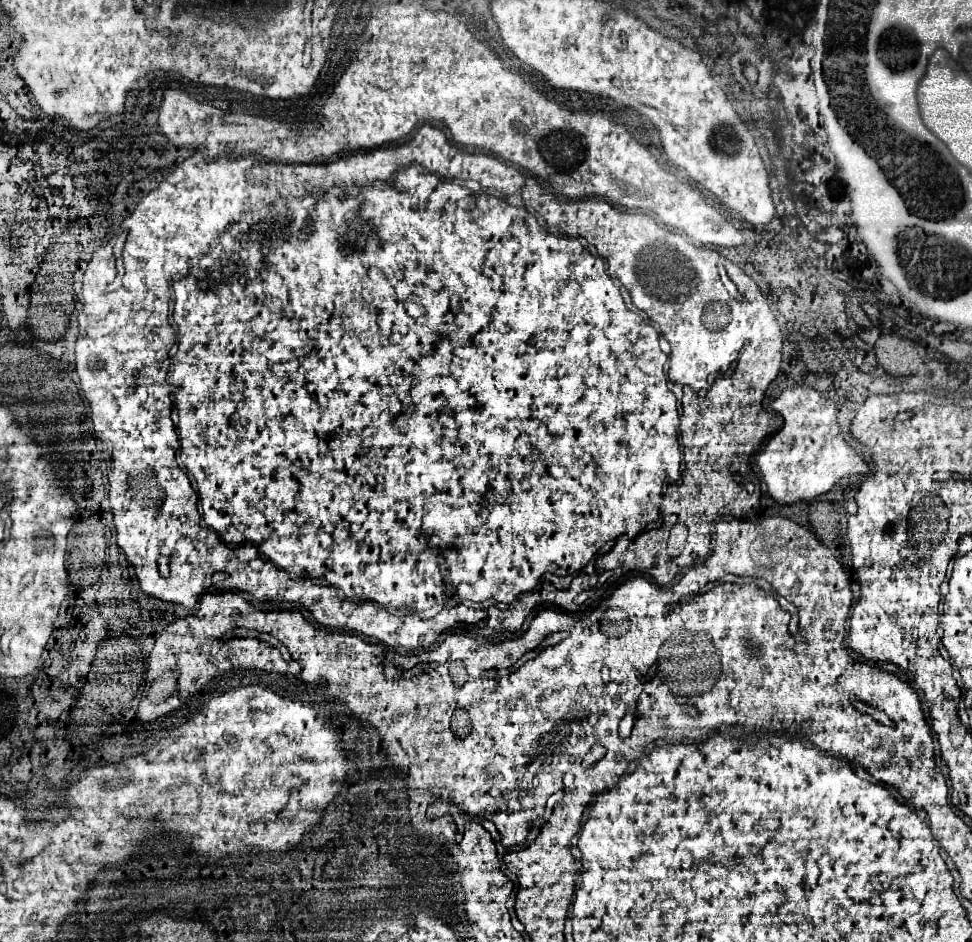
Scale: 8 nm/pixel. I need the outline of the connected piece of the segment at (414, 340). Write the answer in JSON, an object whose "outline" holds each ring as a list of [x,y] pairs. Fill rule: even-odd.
{"outline":[[[424,125],[424,127],[420,127],[420,129],[418,129],[418,131],[416,131],[416,135],[414,135],[414,137],[412,137],[412,139],[410,139],[410,141],[406,141],[406,143],[404,143],[404,151],[412,151],[412,165],[410,165],[410,167],[406,167],[406,169],[404,169],[404,171],[400,171],[400,173],[396,173],[396,177],[394,177],[394,181],[392,181],[392,183],[390,183],[390,185],[388,185],[388,187],[378,187],[378,185],[362,185],[362,187],[358,187],[358,185],[354,185],[354,181],[350,181],[350,177],[348,177],[348,175],[350,175],[350,173],[348,173],[348,159],[350,159],[350,157],[340,157],[340,159],[336,159],[336,161],[330,161],[330,163],[312,163],[312,165],[276,165],[276,163],[268,163],[268,161],[258,161],[258,159],[256,159],[256,157],[236,157],[236,159],[234,159],[234,157],[220,157],[220,159],[212,159],[212,161],[208,161],[208,159],[204,159],[204,155],[202,155],[202,153],[194,153],[194,155],[192,155],[192,157],[190,157],[190,159],[186,159],[186,161],[184,161],[184,163],[180,163],[180,165],[178,165],[178,169],[176,169],[176,171],[174,171],[174,173],[170,173],[170,175],[168,175],[168,177],[166,177],[166,179],[164,179],[164,181],[162,181],[162,183],[160,183],[160,185],[158,185],[158,187],[156,187],[156,189],[154,189],[154,191],[150,191],[150,193],[148,193],[148,195],[146,195],[146,197],[144,197],[144,199],[141,199],[141,201],[140,201],[140,203],[138,203],[138,207],[136,207],[136,208],[135,208],[135,209],[134,209],[134,211],[132,211],[132,213],[131,213],[131,214],[130,214],[130,216],[129,216],[129,217],[128,217],[128,218],[126,218],[126,219],[125,219],[125,220],[124,220],[124,221],[123,221],[123,222],[122,222],[122,225],[121,225],[121,227],[128,227],[128,237],[126,237],[126,241],[124,241],[124,247],[122,247],[122,263],[124,263],[124,277],[122,277],[122,287],[120,287],[120,289],[114,289],[114,291],[108,291],[108,295],[82,295],[82,297],[80,297],[80,301],[78,301],[78,311],[76,311],[76,323],[78,323],[78,325],[80,325],[80,339],[78,339],[78,341],[76,341],[76,373],[78,373],[78,377],[80,377],[80,383],[82,383],[82,389],[84,389],[84,395],[86,395],[86,399],[88,399],[88,401],[90,401],[90,411],[92,411],[92,415],[91,415],[91,419],[92,419],[92,422],[93,422],[93,426],[94,426],[94,435],[95,435],[95,437],[96,437],[96,438],[97,438],[97,439],[98,439],[98,440],[99,440],[99,441],[100,441],[100,443],[102,443],[102,445],[104,445],[104,446],[112,446],[112,450],[110,450],[110,455],[111,455],[111,457],[110,457],[110,463],[109,463],[109,464],[108,464],[108,483],[110,483],[110,487],[108,487],[108,497],[110,497],[110,505],[112,505],[112,517],[114,517],[114,527],[116,527],[116,537],[114,537],[114,545],[110,545],[110,537],[108,537],[108,539],[100,539],[100,537],[92,537],[92,535],[82,535],[82,533],[74,533],[74,531],[72,531],[72,553],[98,553],[98,551],[102,551],[102,553],[104,553],[104,555],[110,555],[110,553],[122,553],[122,555],[128,555],[128,559],[132,559],[132,567],[136,567],[136,575],[140,575],[140,591],[142,591],[142,593],[144,593],[144,595],[146,595],[146,597],[156,597],[156,599],[160,599],[160,601],[166,601],[166,603],[170,603],[170,607],[172,607],[172,609],[174,609],[174,613],[182,613],[182,611],[186,611],[186,613],[188,613],[188,611],[192,611],[192,609],[194,609],[194,605],[196,605],[196,603],[198,603],[198,599],[200,599],[200,597],[202,597],[202,593],[204,593],[204,592],[205,592],[205,591],[206,591],[206,587],[210,587],[210,589],[224,589],[224,591],[240,591],[240,592],[241,592],[241,591],[242,591],[242,592],[244,592],[244,593],[250,593],[250,595],[252,595],[252,597],[256,597],[256,599],[257,599],[257,600],[258,600],[258,601],[272,601],[272,599],[276,599],[276,601],[279,601],[279,602],[291,602],[291,603],[300,603],[300,605],[304,605],[304,607],[306,607],[306,609],[308,609],[308,611],[310,611],[310,613],[312,613],[312,617],[314,617],[314,619],[316,619],[316,621],[318,621],[318,623],[322,623],[322,625],[326,625],[326,627],[336,627],[336,629],[348,629],[348,631],[358,631],[358,633],[362,633],[362,635],[366,635],[366,637],[374,637],[374,639],[377,639],[377,640],[379,640],[379,641],[380,641],[380,642],[381,642],[381,643],[382,643],[382,644],[383,644],[383,645],[385,645],[385,646],[387,646],[387,647],[390,647],[390,648],[398,648],[398,647],[408,647],[408,649],[416,649],[416,647],[422,647],[422,649],[428,649],[428,647],[430,647],[430,645],[432,645],[432,644],[434,644],[434,643],[435,643],[435,642],[436,642],[436,641],[437,641],[437,638],[438,638],[438,637],[439,637],[439,635],[440,635],[440,634],[441,634],[441,632],[443,632],[443,631],[445,631],[445,630],[447,630],[447,629],[449,629],[449,628],[458,628],[458,627],[462,627],[462,628],[469,628],[469,627],[470,627],[470,625],[471,625],[471,626],[472,626],[472,625],[474,625],[474,624],[476,624],[476,623],[477,623],[477,622],[478,622],[478,621],[479,621],[479,620],[485,620],[485,621],[491,621],[491,628],[492,628],[492,629],[493,629],[493,630],[495,630],[495,631],[496,631],[496,632],[504,632],[504,631],[509,631],[509,632],[512,632],[512,633],[514,633],[514,632],[516,632],[516,631],[519,631],[519,630],[520,630],[520,629],[521,629],[521,627],[522,627],[522,625],[523,625],[523,623],[524,623],[524,621],[525,621],[525,619],[526,619],[526,617],[527,617],[527,616],[528,616],[528,615],[529,615],[529,614],[530,614],[530,612],[531,612],[531,611],[532,611],[532,610],[533,610],[533,608],[534,608],[534,607],[535,607],[535,606],[531,606],[531,605],[530,605],[530,603],[528,603],[528,602],[529,602],[529,601],[528,601],[528,600],[526,600],[526,597],[523,597],[523,598],[522,598],[522,600],[519,600],[519,601],[517,601],[517,603],[518,603],[518,604],[517,604],[517,608],[509,608],[509,609],[507,609],[507,610],[505,610],[505,611],[504,611],[504,612],[503,612],[503,615],[502,615],[502,612],[500,612],[500,611],[499,611],[499,610],[498,610],[498,609],[497,609],[497,608],[496,608],[496,607],[491,607],[491,608],[490,608],[490,609],[488,609],[488,610],[487,610],[487,611],[484,611],[484,614],[483,614],[483,616],[479,616],[479,615],[477,615],[477,614],[476,614],[476,613],[475,613],[475,610],[474,610],[474,609],[472,609],[472,608],[468,608],[468,607],[466,607],[466,606],[464,606],[464,605],[462,605],[462,604],[460,604],[460,603],[466,603],[466,601],[482,601],[482,599],[494,599],[494,601],[496,601],[496,603],[512,603],[512,601],[514,601],[514,599],[516,599],[516,597],[517,597],[517,595],[519,595],[519,594],[521,594],[521,593],[526,593],[526,591],[532,591],[532,589],[534,589],[534,587],[536,587],[536,585],[538,585],[538,583],[540,583],[540,581],[542,581],[542,577],[544,577],[544,573],[548,573],[548,571],[550,571],[550,573],[556,573],[556,575],[570,575],[570,573],[574,573],[574,571],[578,571],[578,569],[582,569],[582,567],[586,567],[586,563],[588,563],[588,561],[592,561],[592,559],[594,559],[594,557],[596,557],[596,553],[598,553],[598,549],[600,549],[600,547],[602,547],[602,545],[604,545],[604,543],[606,543],[606,541],[610,541],[610,539],[616,539],[616,537],[618,537],[618,535],[628,535],[628,537],[636,537],[636,535],[638,535],[638,533],[640,533],[640,531],[644,531],[644,529],[646,529],[646,525],[648,525],[648,523],[654,523],[654,521],[656,521],[656,519],[658,519],[658,509],[660,509],[660,511],[662,511],[662,527],[660,527],[660,529],[652,529],[652,531],[648,531],[648,533],[640,533],[640,535],[638,535],[638,537],[636,537],[636,539],[634,539],[634,541],[630,541],[630,543],[626,543],[626,551],[624,551],[624,557],[622,557],[622,563],[620,563],[620,553],[618,553],[618,555],[616,555],[616,549],[614,549],[614,553],[608,553],[608,555],[610,555],[610,559],[612,559],[612,555],[614,555],[614,559],[618,559],[618,561],[610,561],[610,563],[616,563],[616,565],[612,565],[612,567],[610,567],[610,571],[620,571],[620,573],[608,573],[608,575],[624,575],[624,573],[628,573],[628,571],[638,571],[638,573],[644,573],[644,563],[664,563],[664,561],[666,561],[666,539],[658,539],[658,537],[660,537],[660,535],[666,535],[666,533],[668,533],[668,531],[670,531],[670,529],[672,529],[672,525],[674,525],[674,523],[678,523],[678,521],[682,521],[682,523],[686,523],[686,525],[688,525],[688,527],[690,527],[690,533],[698,533],[698,531],[706,531],[706,533],[710,533],[710,521],[732,521],[732,519],[746,519],[746,517],[754,517],[754,515],[756,515],[756,511],[758,511],[758,507],[760,507],[760,481],[758,481],[758,477],[756,477],[756,475],[754,475],[754,471],[752,471],[752,461],[750,461],[750,459],[752,459],[752,457],[754,457],[754,451],[758,451],[758,447],[760,447],[760,445],[762,445],[762,441],[764,441],[764,439],[766,439],[766,435],[772,435],[772,433],[776,433],[776,431],[778,431],[778,429],[780,429],[780,427],[782,427],[782,419],[780,419],[780,417],[778,417],[778,415],[772,415],[772,413],[766,413],[766,411],[764,411],[764,407],[762,407],[762,399],[764,399],[764,391],[766,391],[766,389],[768,389],[768,385],[770,385],[770,383],[772,383],[772,381],[774,381],[774,379],[776,379],[776,377],[778,377],[778,373],[780,373],[780,365],[782,365],[782,355],[780,355],[780,351],[782,351],[782,339],[784,339],[784,337],[782,337],[782,331],[780,331],[780,325],[778,325],[778,321],[776,321],[776,317],[774,317],[774,313],[772,313],[772,311],[770,311],[770,307],[768,307],[768,303],[766,303],[766,297],[764,297],[764,295],[762,295],[762,291],[760,291],[760,289],[756,289],[756,299],[754,299],[754,303],[750,303],[750,301],[748,301],[748,303],[746,303],[746,301],[740,301],[740,297],[734,297],[734,295],[730,295],[730,293],[728,293],[728,289],[726,289],[726,287],[724,287],[724,283],[722,283],[722,279],[720,279],[720,273],[718,273],[718,253],[716,253],[716,251],[710,251],[710,249],[706,249],[706,247],[698,247],[698,245],[692,245],[692,243],[688,243],[688,241],[684,241],[684,239],[682,239],[682,237],[678,237],[678,235],[674,235],[674,233],[670,233],[670,239],[668,239],[668,233],[666,233],[666,231],[664,231],[664,229],[660,229],[660,227],[658,227],[658,225],[656,225],[656,221],[654,221],[654,219],[650,219],[650,217],[646,217],[646,215],[642,215],[642,213],[624,213],[624,211],[620,211],[620,209],[616,209],[616,207],[612,207],[612,205],[608,205],[608,203],[604,203],[604,201],[596,201],[596,199],[586,199],[586,201],[558,201],[558,199],[556,199],[556,195],[552,195],[552,193],[548,193],[548,191],[544,191],[544,189],[542,189],[542,187],[540,187],[540,183],[538,183],[538,181],[536,181],[536,179],[532,179],[532,177],[530,177],[530,175],[524,175],[524,173],[522,173],[522,171],[518,171],[518,169],[516,169],[516,167],[512,167],[512,165],[506,165],[506,163],[502,163],[502,161],[498,161],[498,159],[494,159],[494,157],[488,157],[488,155],[482,155],[482,153],[464,153],[464,151],[460,151],[460,149],[458,149],[458,147],[454,147],[454,145],[450,145],[450,143],[448,143],[448,139],[446,139],[446,135],[444,135],[444,133],[442,133],[442,131],[440,131],[440,129],[436,129],[436,127],[430,127],[430,125]],[[428,159],[440,159],[440,167],[448,167],[448,171],[450,171],[450,169],[452,169],[452,171],[456,171],[456,175],[464,175],[464,179],[476,179],[476,183],[478,183],[478,185],[480,185],[480,187],[482,187],[482,189],[484,189],[484,191],[496,191],[496,195],[500,195],[500,197],[504,197],[504,199],[508,199],[508,197],[510,197],[510,195],[516,195],[516,193],[520,193],[520,197],[522,197],[522,199],[524,199],[524,203],[526,203],[526,207],[528,207],[528,209],[530,209],[530,211],[532,211],[532,213],[534,213],[534,211],[538,211],[538,209],[540,209],[540,207],[542,207],[542,217],[544,217],[544,221],[546,221],[546,225],[548,225],[548,227],[554,227],[554,229],[556,229],[556,231],[560,231],[560,233],[564,233],[564,235],[568,235],[568,237],[558,237],[558,235],[554,235],[554,233],[550,233],[550,231],[546,231],[546,229],[544,229],[544,227],[542,227],[542,225],[538,225],[538,221],[536,221],[536,217],[534,217],[534,215],[532,215],[532,213],[528,213],[528,211],[526,211],[526,209],[522,209],[522,207],[512,207],[512,205],[510,205],[510,203],[508,203],[508,201],[504,201],[504,199],[500,199],[500,197],[494,197],[494,195],[488,195],[488,193],[474,193],[474,191],[470,191],[470,189],[466,189],[466,187],[462,187],[462,185],[456,185],[456,183],[452,183],[452,181],[446,181],[446,179],[442,179],[442,177],[438,177],[438,175],[434,175],[434,173],[424,173],[424,171],[418,171],[418,169],[416,169],[416,167],[414,167],[414,165],[416,165],[416,163],[428,163]],[[304,179],[308,179],[308,181],[312,181],[312,183],[310,183],[310,185],[314,185],[314,193],[308,193],[308,195],[302,195],[302,197],[290,197],[290,199],[288,199],[288,195],[292,195],[292,191],[296,191],[296,187],[298,187],[298,183],[304,183]],[[570,237],[582,237],[582,239],[586,239],[586,241],[588,241],[588,243],[590,243],[590,245],[594,245],[594,247],[596,247],[596,249],[598,249],[598,253],[600,253],[600,255],[602,255],[602,257],[604,257],[604,259],[606,259],[606,263],[608,263],[608,269],[606,269],[606,263],[604,263],[604,261],[602,261],[602,259],[600,259],[600,257],[596,257],[596,255],[592,255],[592,253],[590,253],[590,251],[588,251],[588,249],[586,249],[586,247],[584,247],[584,245],[582,245],[582,241],[578,241],[578,239],[570,239]],[[652,243],[670,243],[670,247],[676,247],[676,251],[680,251],[680,255],[684,255],[684,263],[688,263],[688,267],[692,267],[692,271],[688,271],[688,279],[680,279],[680,283],[676,283],[676,295],[668,295],[668,299],[660,299],[660,295],[652,295],[652,291],[648,291],[648,287],[644,287],[644,283],[640,283],[640,275],[636,275],[636,259],[640,259],[640,251],[644,251],[644,247],[652,247]],[[610,277],[616,277],[616,279],[620,279],[620,283],[622,283],[622,285],[624,285],[624,287],[626,287],[626,289],[628,289],[628,291],[630,291],[630,297],[632,297],[632,305],[634,305],[634,307],[636,307],[636,309],[640,309],[640,311],[644,311],[644,313],[646,313],[646,315],[648,315],[648,317],[650,317],[650,321],[652,321],[652,323],[654,323],[654,325],[656,325],[656,327],[658,327],[658,329],[660,329],[660,333],[662,333],[662,335],[664,335],[664,337],[666,337],[666,339],[668,339],[668,343],[670,343],[670,347],[672,347],[672,351],[670,351],[670,371],[668,371],[668,379],[670,379],[670,381],[672,381],[672,383],[678,383],[678,385],[682,385],[682,391],[684,391],[684,395],[682,395],[682,417],[680,417],[680,421],[678,421],[678,415],[676,415],[676,423],[680,423],[680,443],[682,443],[682,447],[684,447],[684,465],[686,465],[686,469],[684,469],[684,473],[682,473],[682,485],[680,485],[680,481],[679,481],[679,482],[678,482],[678,483],[674,483],[674,481],[678,481],[678,479],[680,479],[680,465],[682,465],[682,453],[680,453],[680,445],[678,445],[678,439],[672,439],[672,431],[664,431],[664,423],[660,423],[660,415],[664,415],[664,411],[678,411],[678,409],[676,409],[676,397],[674,397],[674,393],[672,393],[672,391],[668,391],[668,387],[666,387],[666,373],[664,373],[664,363],[666,363],[666,361],[668,361],[668,357],[666,357],[666,353],[662,353],[662,351],[660,351],[660,347],[658,347],[658,337],[660,337],[660,333],[658,333],[658,331],[656,331],[656,329],[654,329],[654,327],[652,327],[652,325],[648,325],[648,323],[646,323],[646,321],[644,321],[644,319],[642,319],[642,317],[640,317],[640,315],[638,315],[638,313],[634,313],[634,311],[630,311],[630,309],[628,309],[628,307],[626,307],[626,305],[624,305],[624,301],[622,301],[622,295],[620,295],[620,291],[618,291],[618,287],[616,287],[616,285],[614,285],[614,283],[612,283],[612,279],[610,279]],[[172,283],[174,283],[174,307],[172,307],[172,314],[171,314],[171,316],[170,316],[170,315],[168,315],[168,307],[170,307],[170,287],[172,287]],[[624,319],[640,319],[640,323],[644,323],[644,327],[628,327],[628,323],[624,323]],[[82,325],[84,325],[84,335],[86,335],[86,333],[88,333],[88,339],[96,339],[96,343],[100,343],[100,349],[90,349],[90,343],[88,343],[88,349],[86,349],[86,343],[84,343],[84,339],[82,339]],[[640,331],[648,331],[648,335],[656,335],[656,339],[640,339]],[[738,357],[739,357],[739,371],[730,371],[730,367],[732,367],[732,363],[734,363],[734,361],[738,361]],[[132,377],[150,377],[150,379],[146,379],[146,381],[142,381],[142,379],[140,379],[140,391],[134,391],[134,389],[132,389],[132,385],[134,385],[134,379],[132,379]],[[396,399],[400,399],[400,491],[392,491],[392,455],[396,455],[396,439],[392,439],[392,431],[396,431],[396,427],[392,427],[392,419],[396,419]],[[177,427],[178,427],[178,435],[180,435],[180,461],[182,461],[182,463],[184,463],[184,467],[186,467],[186,469],[188,469],[188,471],[190,471],[190,473],[192,473],[192,475],[194,475],[194,479],[196,479],[196,483],[198,483],[198,497],[200,497],[200,509],[202,509],[202,518],[203,518],[203,521],[204,521],[204,524],[205,524],[205,525],[206,525],[206,526],[207,526],[207,527],[204,527],[204,525],[202,525],[202,519],[200,519],[200,513],[198,513],[198,497],[196,497],[196,491],[194,491],[194,489],[192,489],[192,485],[190,485],[190,483],[188,483],[188,477],[186,477],[186,471],[184,471],[184,469],[180,469],[180,467],[178,467],[178,463],[176,463],[176,451],[178,451],[178,435],[176,435],[176,429],[177,429]],[[259,551],[260,551],[260,553],[262,553],[262,555],[264,555],[264,557],[266,557],[266,559],[270,559],[270,561],[272,561],[272,563],[271,563],[271,562],[269,562],[269,561],[264,561],[264,560],[262,560],[262,559],[260,559],[260,558],[259,558]],[[160,559],[168,559],[168,567],[160,567]],[[285,571],[288,571],[288,573],[294,573],[294,575],[298,575],[298,577],[304,577],[304,575],[308,575],[308,577],[312,577],[312,579],[318,579],[318,581],[324,581],[324,583],[326,583],[326,585],[330,585],[330,587],[324,587],[324,585],[318,585],[318,583],[312,583],[312,581],[311,581],[311,579],[309,579],[309,578],[300,578],[300,579],[298,579],[298,580],[293,580],[293,579],[294,579],[294,577],[290,577],[290,575],[289,575],[289,574],[288,574],[288,573],[286,573],[286,572],[285,572]],[[370,601],[376,601],[376,603],[378,603],[378,605],[382,605],[382,607],[384,607],[384,609],[376,609],[376,607],[374,607],[374,605],[372,605],[372,603],[370,603]],[[432,605],[455,605],[455,606],[454,606],[454,607],[452,607],[452,608],[450,608],[450,609],[449,609],[449,610],[448,610],[448,609],[445,609],[445,610],[442,610],[442,611],[441,611],[441,612],[440,612],[440,613],[438,613],[438,614],[437,614],[437,615],[436,615],[436,616],[435,616],[435,617],[433,617],[433,618],[429,618],[429,619],[426,619],[426,621],[424,621],[424,619],[420,619],[420,617],[418,617],[418,615],[417,615],[417,614],[409,614],[409,615],[406,615],[406,616],[398,616],[398,615],[393,615],[393,614],[392,614],[392,613],[388,613],[388,611],[386,611],[386,609],[396,609],[396,611],[422,611],[422,609],[430,609],[430,607],[432,607]]]}

